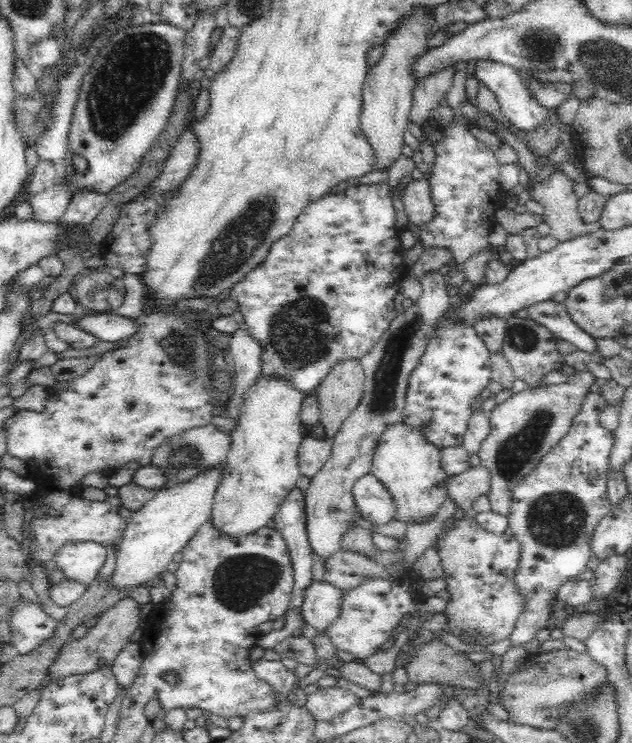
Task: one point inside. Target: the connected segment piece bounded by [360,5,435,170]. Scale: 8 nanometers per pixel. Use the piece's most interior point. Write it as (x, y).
(387, 94)

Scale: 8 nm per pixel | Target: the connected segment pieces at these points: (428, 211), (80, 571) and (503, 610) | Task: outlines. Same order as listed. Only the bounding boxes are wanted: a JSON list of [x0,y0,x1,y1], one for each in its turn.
[[404,180,436,227],[54,542,106,587],[431,517,528,647]]

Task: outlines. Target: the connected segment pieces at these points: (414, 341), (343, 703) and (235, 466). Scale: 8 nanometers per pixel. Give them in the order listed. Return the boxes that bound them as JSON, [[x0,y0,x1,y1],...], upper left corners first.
[[304,270,452,562],[305,687,359,722],[209,374,307,536]]

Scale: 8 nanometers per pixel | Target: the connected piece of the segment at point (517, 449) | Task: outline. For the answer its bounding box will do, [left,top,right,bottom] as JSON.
[478,371,595,517]

